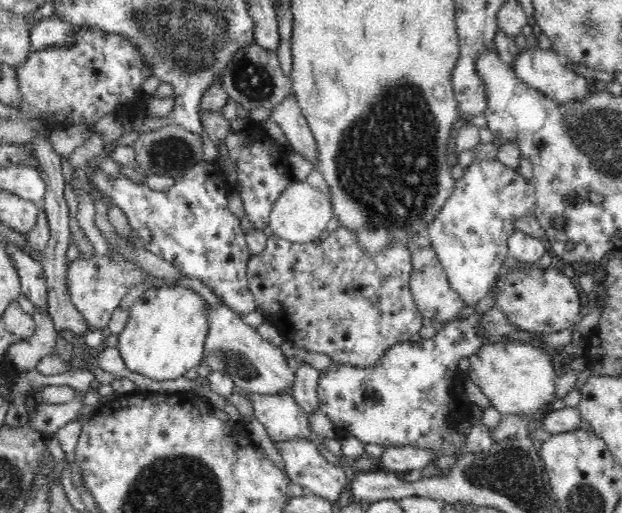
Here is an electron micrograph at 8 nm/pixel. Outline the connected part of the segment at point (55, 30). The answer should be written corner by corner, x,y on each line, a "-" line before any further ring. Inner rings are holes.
42,18
40,22
36,22
29,30
29,39
31,40
31,48
34,50
43,49
47,46
54,47
58,45
71,45
75,40
75,28
70,26
68,22
62,22
58,18

